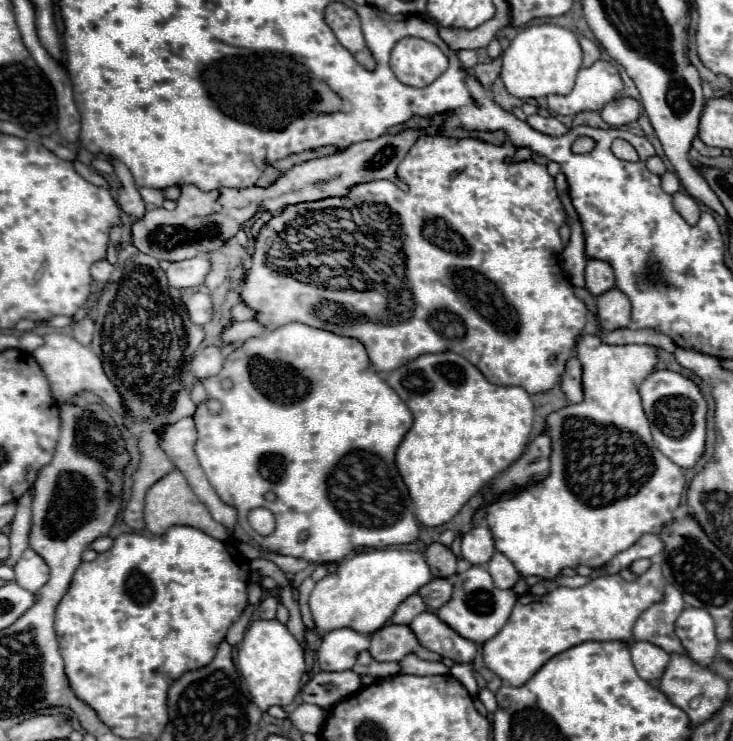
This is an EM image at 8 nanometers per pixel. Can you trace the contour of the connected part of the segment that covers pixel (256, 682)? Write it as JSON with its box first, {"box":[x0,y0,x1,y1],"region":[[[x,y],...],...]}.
{"box":[238,619,306,711],"region":[[[256,619],[250,623],[242,643],[238,645],[238,669],[246,681],[252,701],[260,707],[260,711],[268,711],[272,705],[286,707],[300,691],[300,677],[306,671],[304,651],[286,625],[278,623],[276,619]]]}

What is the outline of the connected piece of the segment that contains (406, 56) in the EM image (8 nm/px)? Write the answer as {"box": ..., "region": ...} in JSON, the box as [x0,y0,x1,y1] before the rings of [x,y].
{"box":[390,37,448,87],"region":[[[404,37],[392,49],[390,65],[396,77],[406,85],[424,87],[444,73],[444,69],[448,69],[448,59],[436,45],[428,41]]]}

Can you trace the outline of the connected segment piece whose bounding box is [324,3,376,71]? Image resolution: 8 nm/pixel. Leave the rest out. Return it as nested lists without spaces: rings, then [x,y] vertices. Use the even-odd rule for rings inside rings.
[[[330,3],[326,7],[324,17],[326,17],[326,25],[332,29],[332,33],[340,41],[340,45],[346,47],[366,71],[374,71],[376,59],[372,57],[370,49],[364,43],[358,13],[350,7],[346,7],[344,3]]]

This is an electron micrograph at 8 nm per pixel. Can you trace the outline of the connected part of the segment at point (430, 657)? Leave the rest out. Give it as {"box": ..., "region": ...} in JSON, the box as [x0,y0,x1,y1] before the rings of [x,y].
{"box":[369,625,442,661],"region":[[[386,625],[370,635],[369,652],[376,661],[402,661],[406,655],[416,653],[426,661],[442,661],[438,653],[422,647],[408,625]]]}

